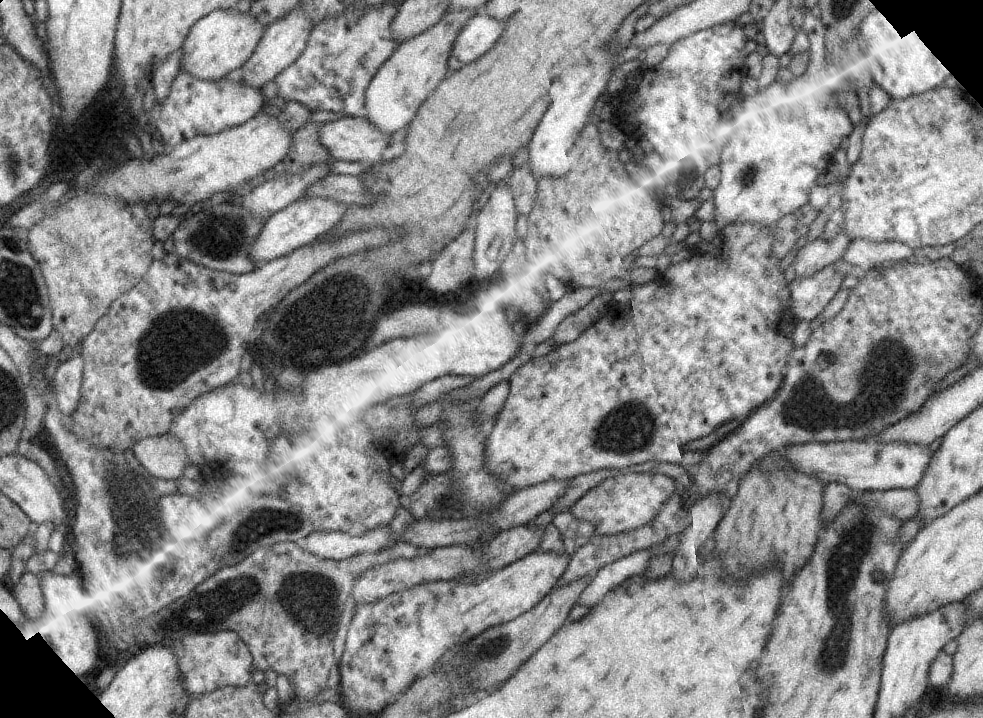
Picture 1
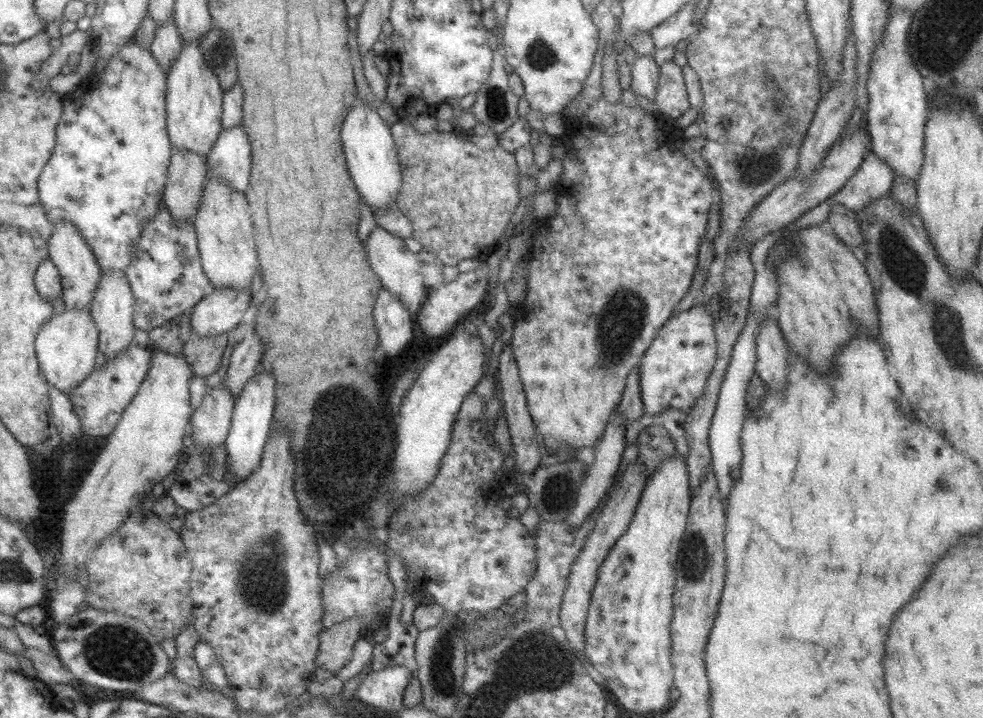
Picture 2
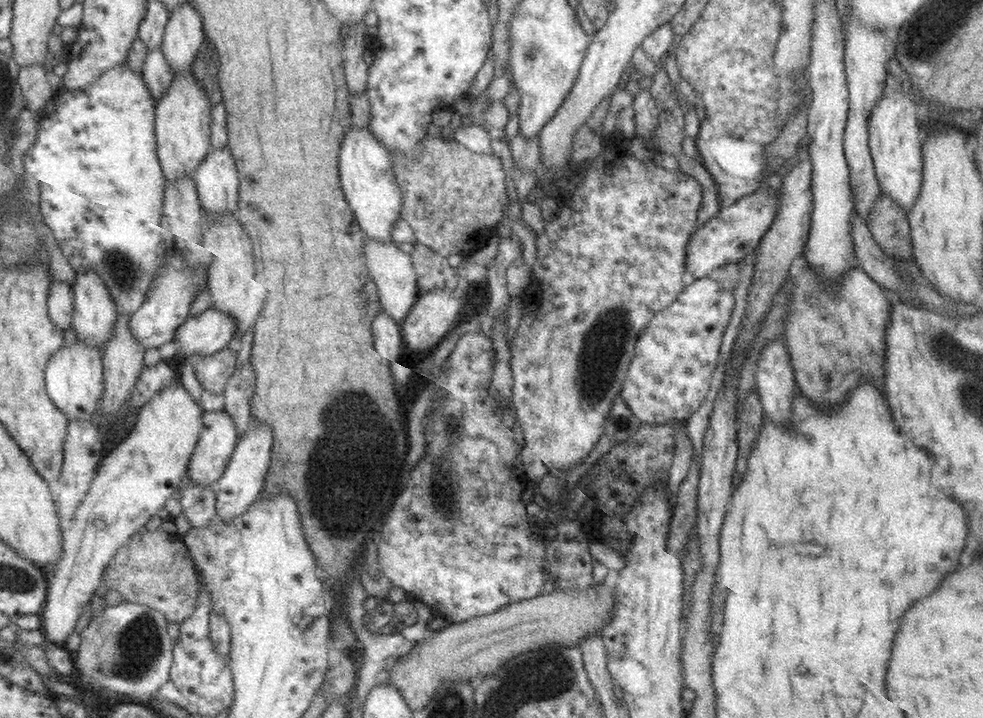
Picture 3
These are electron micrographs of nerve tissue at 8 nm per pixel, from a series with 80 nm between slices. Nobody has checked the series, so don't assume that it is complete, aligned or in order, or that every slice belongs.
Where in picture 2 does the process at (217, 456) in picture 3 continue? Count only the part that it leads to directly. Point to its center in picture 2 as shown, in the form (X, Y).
(210, 423)

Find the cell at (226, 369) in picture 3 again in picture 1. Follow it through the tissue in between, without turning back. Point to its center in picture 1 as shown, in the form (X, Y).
(306, 150)

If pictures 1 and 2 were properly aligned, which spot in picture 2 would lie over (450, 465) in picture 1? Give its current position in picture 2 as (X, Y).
(533, 463)

